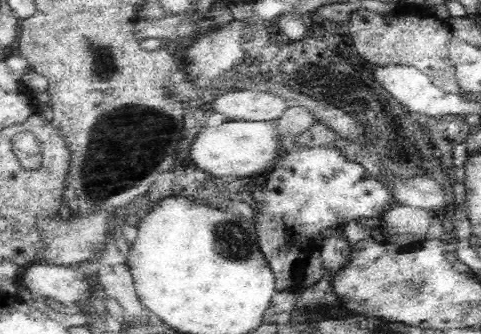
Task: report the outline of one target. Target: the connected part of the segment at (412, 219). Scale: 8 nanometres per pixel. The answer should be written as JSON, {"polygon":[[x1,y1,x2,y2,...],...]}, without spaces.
{"polygon":[[393,202,381,221,381,229,385,236,391,233,412,233,424,237,431,218,429,210]]}

